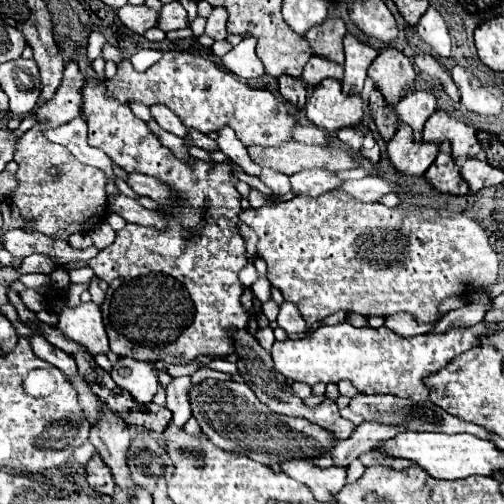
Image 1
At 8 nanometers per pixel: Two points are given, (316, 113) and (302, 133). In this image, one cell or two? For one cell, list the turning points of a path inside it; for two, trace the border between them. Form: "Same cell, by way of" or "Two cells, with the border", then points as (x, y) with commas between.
Two cells, with the border (306, 122), (315, 124), (316, 126), (323, 128), (325, 131), (327, 131), (327, 133), (329, 133), (331, 137)

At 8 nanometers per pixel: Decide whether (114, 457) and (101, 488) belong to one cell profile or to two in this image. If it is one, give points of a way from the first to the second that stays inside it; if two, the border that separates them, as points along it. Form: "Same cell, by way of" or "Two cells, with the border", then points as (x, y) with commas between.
Two cells, with the border (97, 453), (101, 456), (101, 459), (106, 463), (106, 466), (110, 468), (110, 470), (112, 471), (112, 476), (116, 488)

